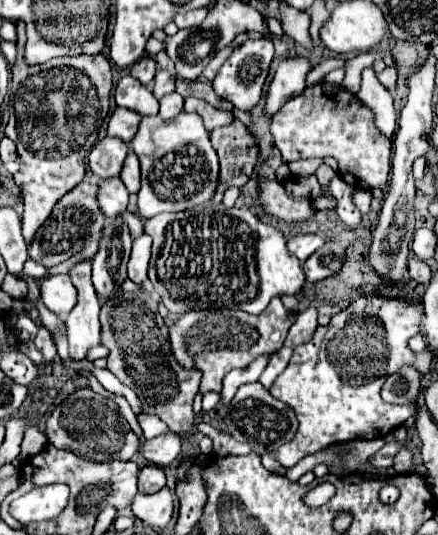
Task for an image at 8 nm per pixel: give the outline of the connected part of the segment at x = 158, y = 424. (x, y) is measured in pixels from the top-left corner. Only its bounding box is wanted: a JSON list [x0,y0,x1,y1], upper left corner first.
[137,415,167,439]

